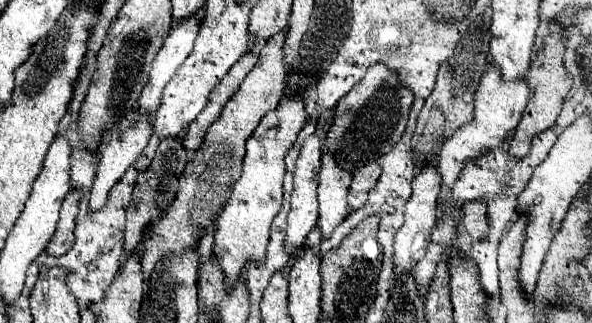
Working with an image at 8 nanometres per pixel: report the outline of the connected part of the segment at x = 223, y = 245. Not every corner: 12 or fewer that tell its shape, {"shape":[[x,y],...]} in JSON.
{"shape":[[284,97],[246,143],[218,221],[228,287],[262,259],[282,209],[284,155],[308,121]]}

